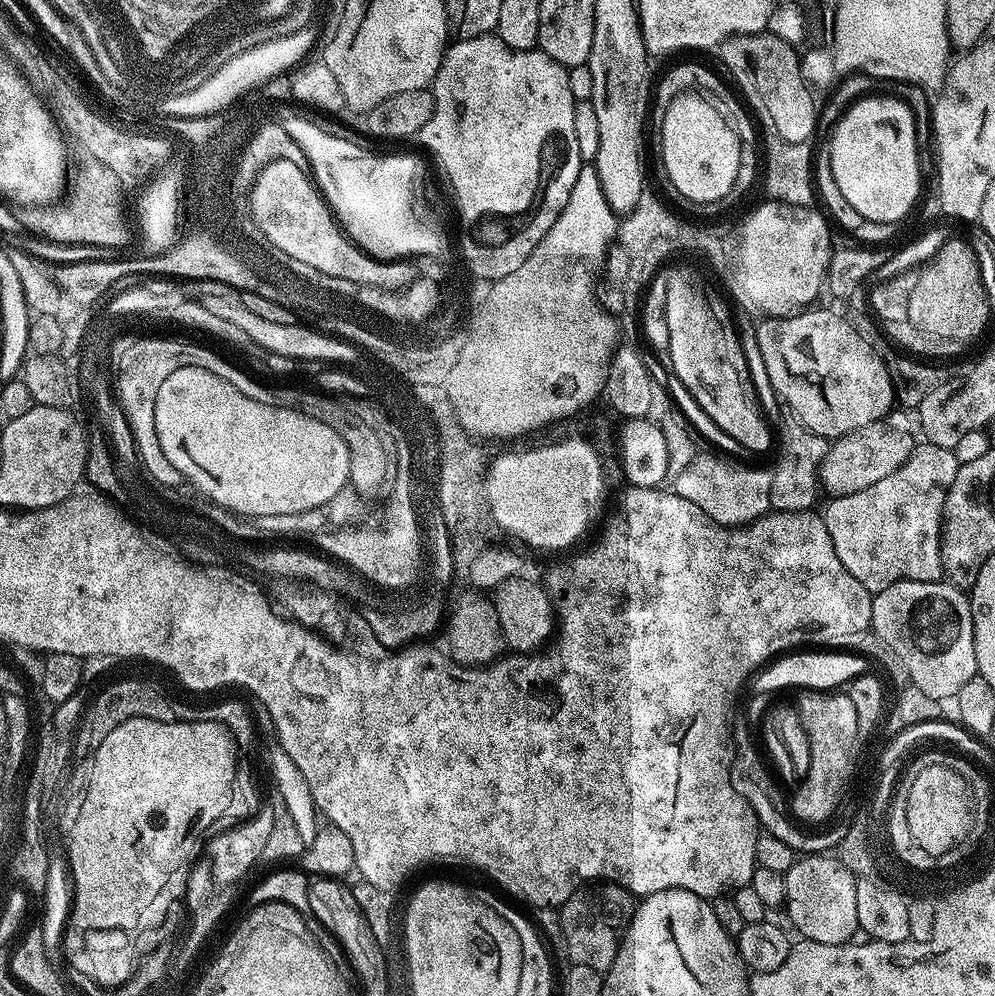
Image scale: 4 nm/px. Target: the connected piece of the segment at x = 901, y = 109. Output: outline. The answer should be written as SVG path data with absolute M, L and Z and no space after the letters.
M869 94L848 107L836 127L831 129L832 148L828 152L838 190L865 221L899 225L900 219L911 210L920 196L920 152L916 149L917 117L912 115L903 100L892 96Z

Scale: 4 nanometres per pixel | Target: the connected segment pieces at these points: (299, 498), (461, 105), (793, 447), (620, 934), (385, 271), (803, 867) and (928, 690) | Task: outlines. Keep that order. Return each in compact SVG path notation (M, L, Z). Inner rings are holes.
M176 372L176 376L172 376L172 380L168 380L168 384L164 384L164 392L160 392L160 404L154 406L154 414L156 415L156 424L160 424L159 453L179 470L185 481L189 480L198 491L205 492L209 497L204 496L213 505L220 505L221 508L227 509L228 512L240 518L292 515L321 508L343 493L340 491L343 490L344 484L346 488L352 475L352 454L348 449L348 444L330 426L289 408L276 412L276 408L262 406L262 402L252 404L252 400L244 400L244 396L240 396L240 392L232 392L232 388L228 388L228 384L220 384L220 380L216 380L216 376L208 376L208 372Z
M495 34L470 38L469 40L457 39L449 43L444 51L444 61L438 70L435 80L430 85L430 91L434 98L434 114L426 126L422 126L418 137L430 151L436 155L438 163L444 167L448 180L452 183L452 192L456 195L456 208L461 212L460 216L460 252L468 263L468 268L480 280L495 282L506 278L506 274L514 274L530 254L534 254L534 246L546 238L546 232L554 222L558 222L558 216L562 210L566 210L566 202L570 202L570 190L574 190L574 182L580 173L581 158L579 156L577 135L574 130L574 114L577 100L570 94L570 78L568 69L563 64L554 62L544 52L533 50L523 52L506 46L500 37Z
M788 418L778 428L778 448L780 444L780 461L771 469L772 485L770 486L770 502L778 512L807 512L815 509L816 499L822 493L821 465L828 454L829 441L823 436L814 434L805 428L799 420Z
M596 882L591 886L581 886L565 904L558 909L558 932L564 935L564 948L568 951L572 964L590 966L602 974L609 966L624 941L636 904L631 892L611 882Z
M266 165L255 173L251 196L256 205L256 220L264 223L264 232L275 241L275 248L284 250L307 265L314 266L324 278L337 276L337 281L349 285L366 285L384 289L404 289L418 276L415 263L406 260L375 260L352 243L330 218L328 201L314 191L313 181L302 177L288 166Z
M804 854L797 859L794 866L790 866L790 870L784 873L784 885L786 886L786 894L784 895L783 907L788 908L788 920L787 923L800 931L799 935L805 940L813 940L814 942L826 942L827 944L846 944L853 939L852 935L857 935L860 923L858 922L858 894L856 893L855 878L852 876L852 872L840 863L839 859L832 854Z
M899 580L894 586L875 593L872 602L871 631L900 659L902 667L908 671L908 680L923 694L939 702L951 701L978 675L976 655L974 654L974 622L972 621L971 599L951 582L918 582L917 580Z

